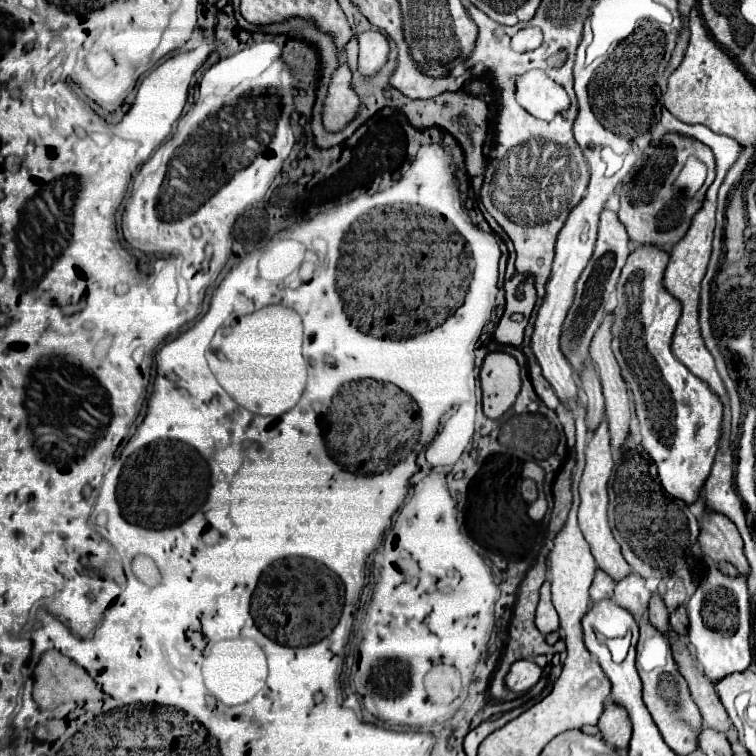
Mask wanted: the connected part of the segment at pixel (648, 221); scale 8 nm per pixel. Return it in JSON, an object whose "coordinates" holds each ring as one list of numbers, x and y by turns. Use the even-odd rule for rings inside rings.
{"coordinates":[[666,134,662,138,662,144,650,152,648,160,632,176,632,180,622,186,618,220,628,230,628,236,632,242,638,242,642,246,650,244,650,246,658,246,662,250,670,250,690,228,692,216,702,208,704,194,712,182,714,182,712,150,708,146,702,146,700,142,690,142,690,138,682,138,678,134],[688,156,702,158,702,162,706,162,708,170,710,170,710,174,706,178,706,186,702,186,702,190,698,192,698,198,694,198,694,202,686,202,686,198,678,198,678,194,672,192,672,182,678,176,678,172,682,170]]}

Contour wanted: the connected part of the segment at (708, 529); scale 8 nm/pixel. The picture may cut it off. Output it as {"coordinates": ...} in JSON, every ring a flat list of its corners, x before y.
{"coordinates":[[704,512,702,516,704,530,700,532,698,540,704,552,718,564,718,562,732,562,738,568,738,574,748,572,748,562,742,552,742,540,736,526,722,514]]}

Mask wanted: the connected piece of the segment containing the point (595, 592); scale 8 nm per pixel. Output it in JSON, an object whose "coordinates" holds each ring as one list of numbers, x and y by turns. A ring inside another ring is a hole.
{"coordinates":[[598,568,598,570,596,570,596,578,594,578,592,586,590,586,590,598,592,598,592,602,604,600,604,598,612,598,614,586,616,586,616,582,614,582,606,572,602,572,602,570]]}

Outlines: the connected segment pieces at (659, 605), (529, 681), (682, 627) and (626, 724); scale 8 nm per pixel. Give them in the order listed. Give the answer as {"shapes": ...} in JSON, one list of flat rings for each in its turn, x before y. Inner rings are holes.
{"shapes":[[[652,594,650,602,648,602,648,616,650,616,650,622,662,634,666,634,666,628,668,628,668,608,666,608,666,604,662,602,662,598,658,594]],[[518,660,510,666,504,682,510,692,522,694,540,680,540,674,542,674,542,670,532,660]],[[678,606,676,610,670,612,670,626,676,630,676,634,688,634,688,616,686,610,682,606]],[[608,700,604,706,604,712,600,716,598,728,600,728,606,744,614,744,618,748,628,748,628,742,632,736,632,722,628,718,628,712,622,706,616,706,612,700]]]}

